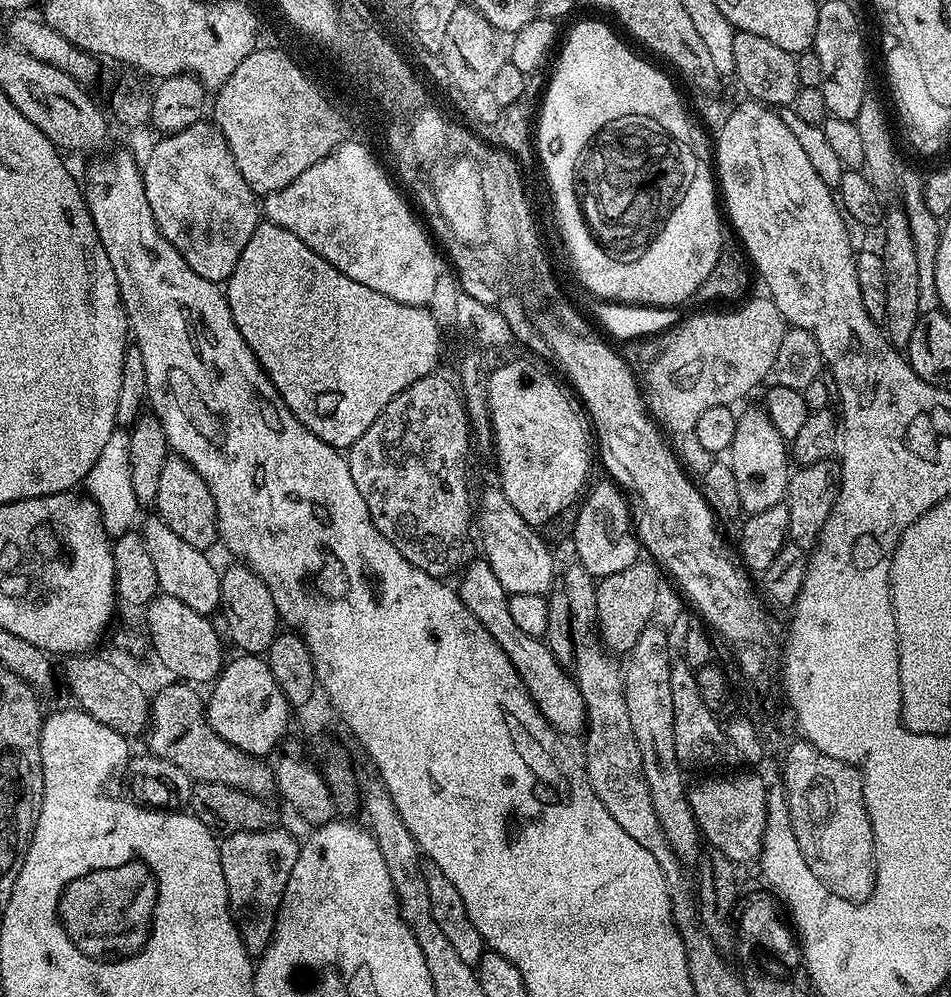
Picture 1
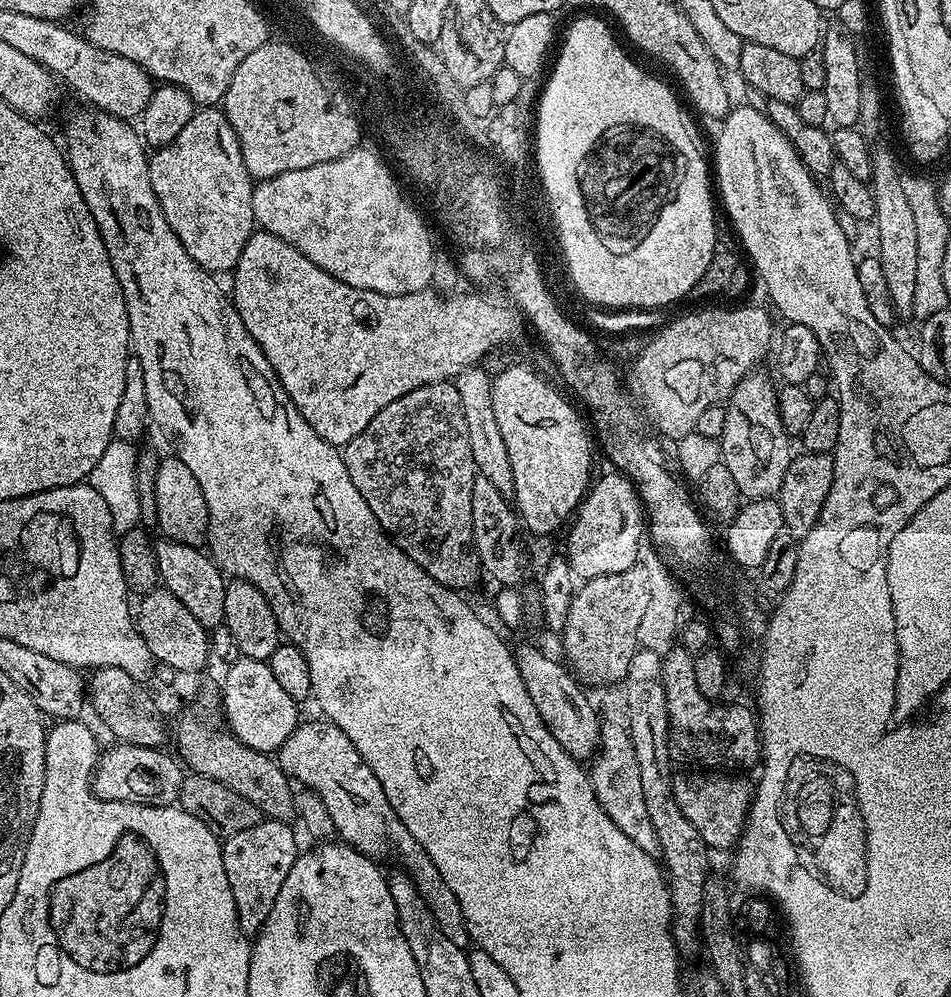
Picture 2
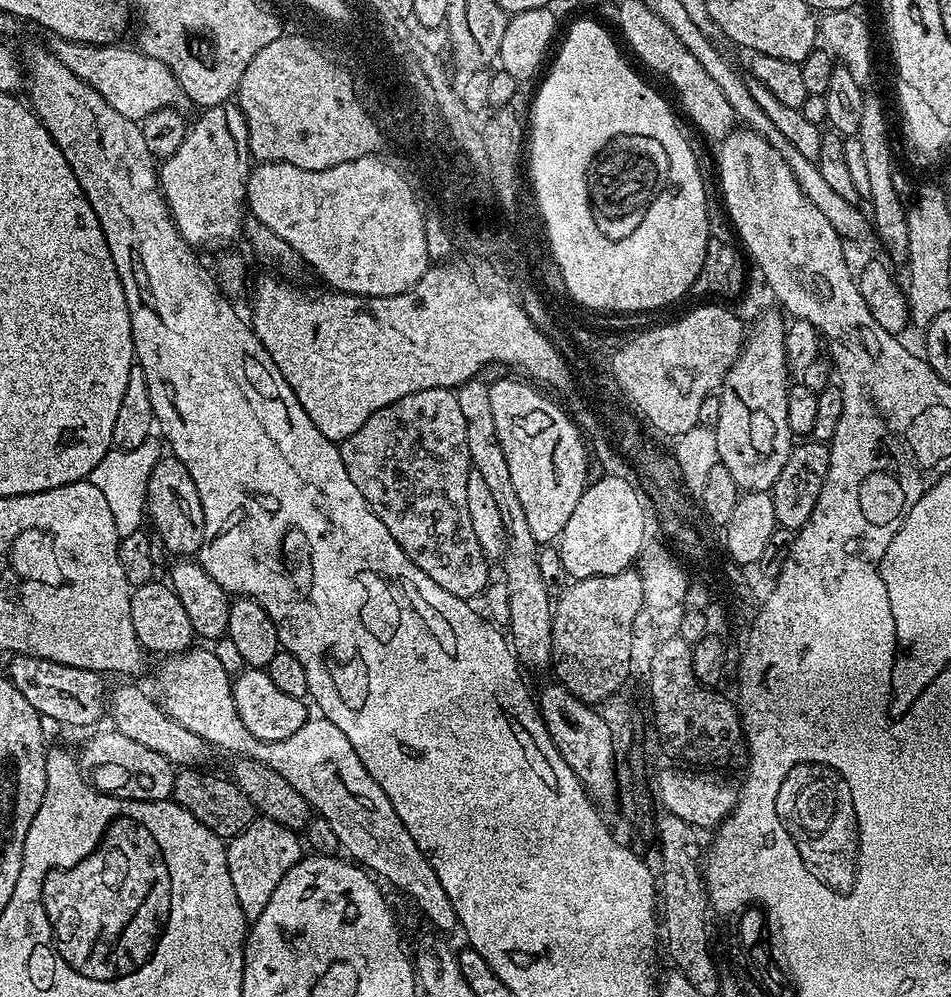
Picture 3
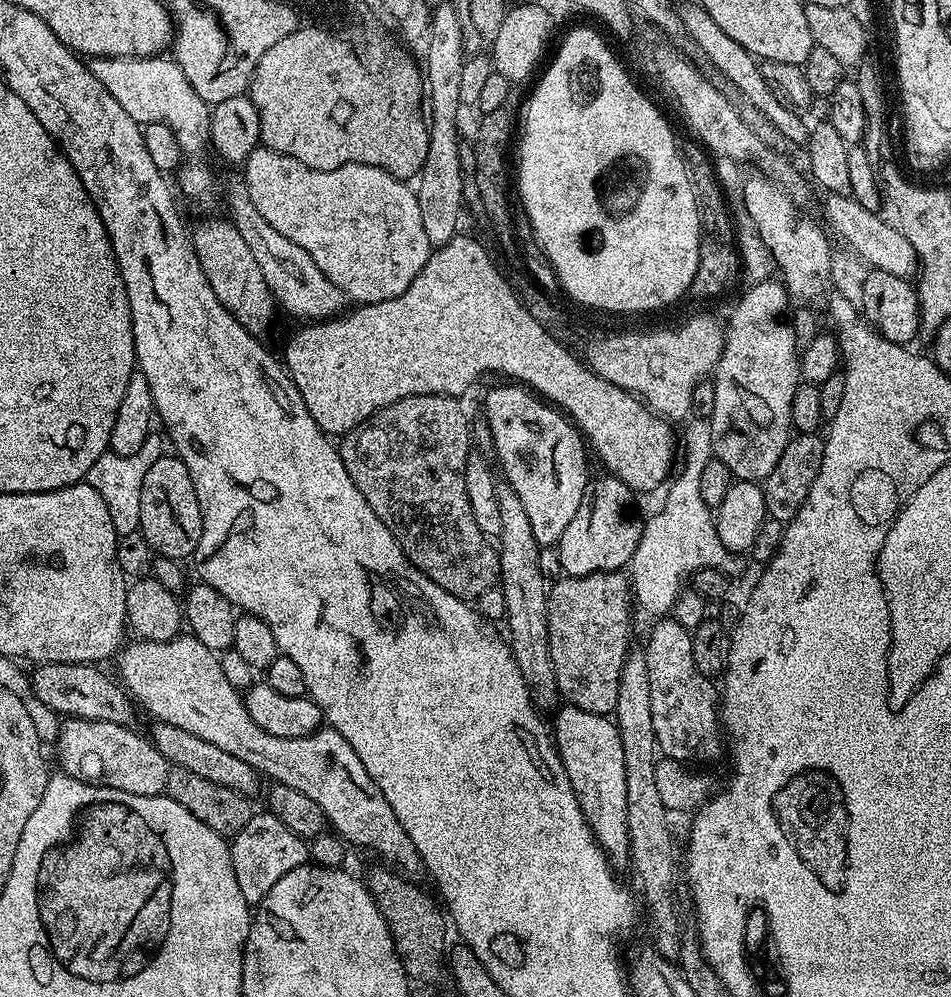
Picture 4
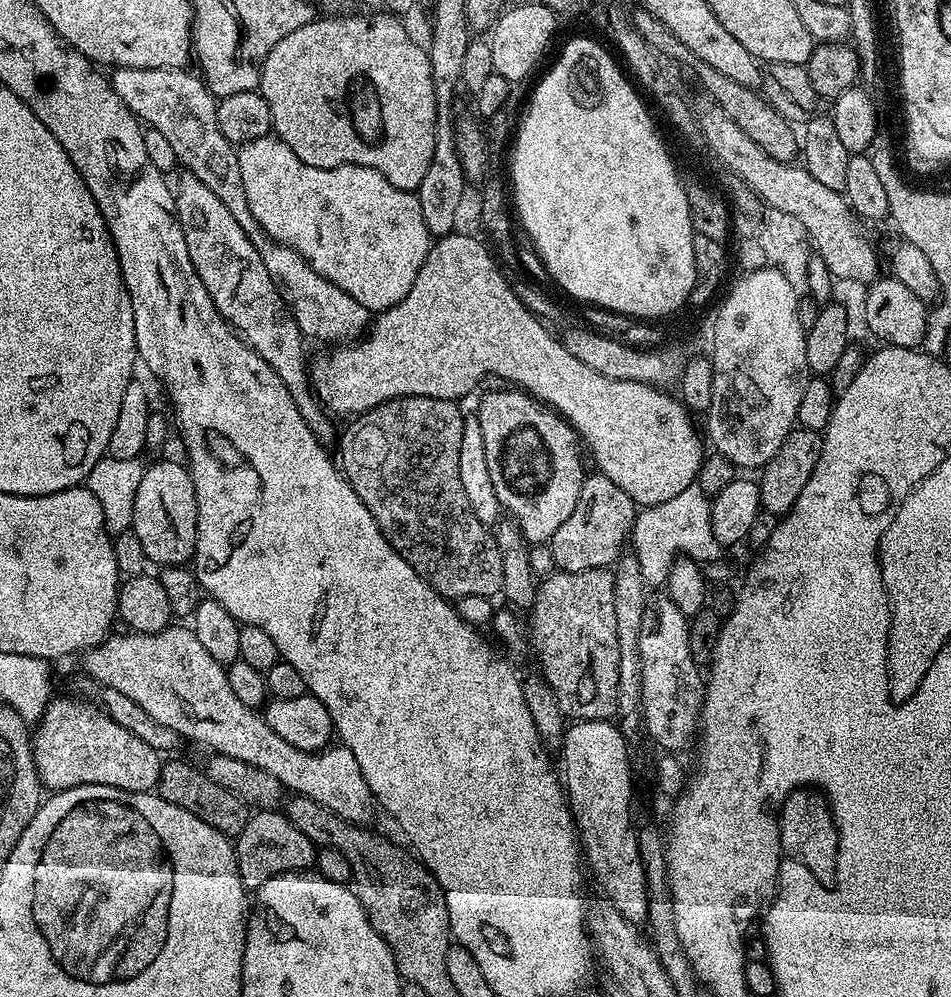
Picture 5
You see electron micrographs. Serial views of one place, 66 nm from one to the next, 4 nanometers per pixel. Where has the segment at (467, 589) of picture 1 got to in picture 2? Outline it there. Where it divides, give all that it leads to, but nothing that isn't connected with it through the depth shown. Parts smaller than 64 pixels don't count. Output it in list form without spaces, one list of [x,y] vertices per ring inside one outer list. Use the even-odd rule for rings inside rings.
[[[532,644],[515,645],[514,655],[518,674],[522,674],[522,683],[526,685],[526,694],[530,694],[530,702],[534,702],[534,710],[538,710],[538,718],[542,718],[546,730],[554,734],[554,742],[575,760],[591,761],[600,746],[602,720],[596,717],[596,708],[588,701],[583,692],[585,689],[559,659],[556,661]]]

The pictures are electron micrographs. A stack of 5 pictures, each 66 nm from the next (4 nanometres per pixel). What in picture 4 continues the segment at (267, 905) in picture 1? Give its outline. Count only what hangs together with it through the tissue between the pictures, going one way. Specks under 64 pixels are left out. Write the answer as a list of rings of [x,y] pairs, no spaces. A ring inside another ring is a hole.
[[[267,810],[253,814],[250,822],[242,826],[237,836],[231,837],[230,847],[238,890],[242,890],[242,898],[246,898],[250,906],[255,906],[262,898],[266,898],[266,894],[270,894],[270,886],[274,886],[282,874],[290,874],[290,870],[309,863],[310,860],[310,848],[305,837],[294,834],[290,826],[286,826]]]

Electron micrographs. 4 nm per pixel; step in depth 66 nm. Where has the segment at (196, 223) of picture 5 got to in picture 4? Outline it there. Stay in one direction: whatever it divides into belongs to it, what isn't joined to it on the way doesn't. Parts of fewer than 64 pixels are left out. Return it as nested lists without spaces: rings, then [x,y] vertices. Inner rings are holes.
[[[224,218],[206,220],[196,230],[193,229],[191,237],[199,264],[219,302],[244,329],[255,336],[263,336],[274,318],[274,312],[278,310],[278,305],[266,286],[254,254],[239,237],[238,230],[231,221]]]

